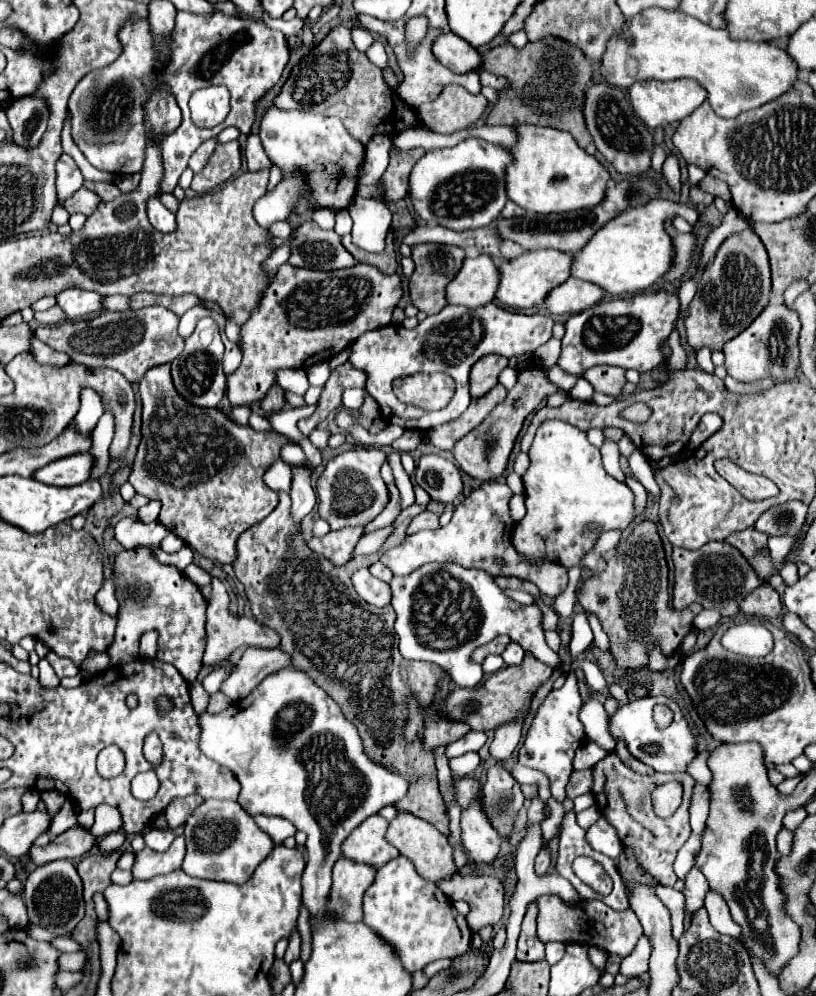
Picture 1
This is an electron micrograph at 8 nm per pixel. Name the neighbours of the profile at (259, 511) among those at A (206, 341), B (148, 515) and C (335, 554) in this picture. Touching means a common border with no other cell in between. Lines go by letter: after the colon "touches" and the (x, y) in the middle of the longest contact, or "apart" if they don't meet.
A: touches (184, 397)
B: touches (160, 506)
C: apart

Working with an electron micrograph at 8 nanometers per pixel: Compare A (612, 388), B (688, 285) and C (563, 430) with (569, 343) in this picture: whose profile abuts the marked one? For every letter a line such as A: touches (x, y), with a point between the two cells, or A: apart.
A: touches (603, 364)
B: touches (679, 305)
C: apart

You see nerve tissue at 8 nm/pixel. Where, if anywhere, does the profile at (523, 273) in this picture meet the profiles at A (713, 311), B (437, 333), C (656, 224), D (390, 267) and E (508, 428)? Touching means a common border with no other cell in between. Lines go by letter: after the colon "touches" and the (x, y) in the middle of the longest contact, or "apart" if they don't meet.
A: apart
B: touches (502, 305)
C: touches (571, 266)
D: apart
E: apart

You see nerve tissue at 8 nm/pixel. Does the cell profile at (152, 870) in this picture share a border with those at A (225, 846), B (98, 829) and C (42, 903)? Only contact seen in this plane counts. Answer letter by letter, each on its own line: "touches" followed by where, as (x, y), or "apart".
A: touches (186, 850)
B: apart
C: apart

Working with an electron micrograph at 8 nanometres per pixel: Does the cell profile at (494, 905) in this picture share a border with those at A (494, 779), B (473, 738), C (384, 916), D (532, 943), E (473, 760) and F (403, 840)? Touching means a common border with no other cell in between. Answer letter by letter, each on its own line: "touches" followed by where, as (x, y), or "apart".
A: apart
B: apart
C: touches (444, 893)
D: apart
E: apart
F: touches (447, 879)

